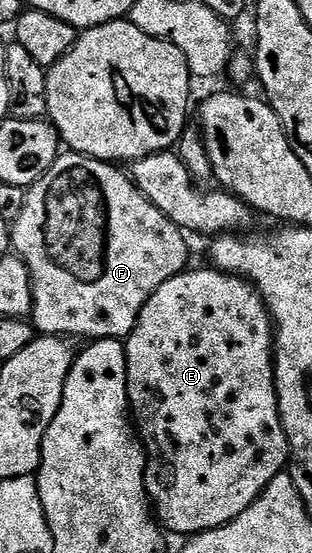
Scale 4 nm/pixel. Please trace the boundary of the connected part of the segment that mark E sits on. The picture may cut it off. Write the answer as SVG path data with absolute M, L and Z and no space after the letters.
M207 268L208 270L185 269L183 274L176 274L166 284L159 286L152 293L150 300L142 308L136 321L136 327L124 342L126 352L126 372L128 373L128 404L134 429L141 442L144 443L144 453L148 456L148 467L144 470L144 483L148 489L154 514L162 523L165 531L173 530L176 534L191 536L213 530L232 522L274 480L274 476L285 473L290 462L288 437L280 419L280 405L276 395L276 363L274 361L274 323L266 304L260 299L255 285L247 278L238 274L226 274L223 270Z

